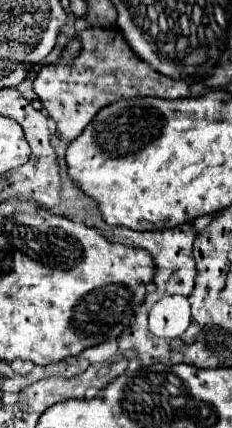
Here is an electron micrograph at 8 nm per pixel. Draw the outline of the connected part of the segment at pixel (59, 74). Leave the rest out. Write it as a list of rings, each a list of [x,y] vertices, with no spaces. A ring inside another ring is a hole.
[[[87,27],[81,35],[81,53],[65,63],[57,59],[45,65],[33,85],[43,107],[57,121],[57,129],[63,141],[73,141],[91,123],[99,109],[131,97],[161,97],[161,99],[181,99],[189,97],[189,85],[185,81],[175,81],[167,75],[153,71],[143,59],[139,59],[127,45],[123,33],[115,27]]]

